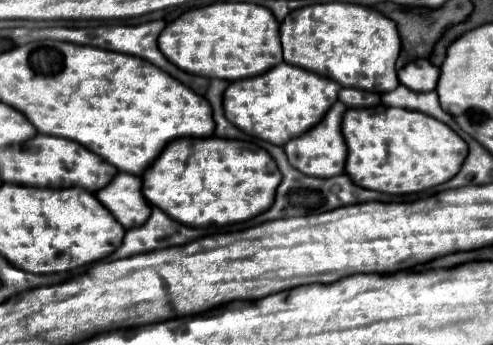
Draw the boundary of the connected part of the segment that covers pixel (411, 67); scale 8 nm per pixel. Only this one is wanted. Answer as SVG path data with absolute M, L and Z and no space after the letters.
M413 60L397 72L399 82L411 90L435 90L439 80L439 68L429 60Z

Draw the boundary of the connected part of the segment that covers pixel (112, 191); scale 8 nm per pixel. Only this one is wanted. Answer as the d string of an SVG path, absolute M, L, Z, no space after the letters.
M117 174L97 192L97 198L115 214L123 228L141 226L151 214L151 206L141 194L141 178L135 178L135 174Z

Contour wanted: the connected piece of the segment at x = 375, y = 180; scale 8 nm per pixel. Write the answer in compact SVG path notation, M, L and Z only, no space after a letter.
M383 104L367 110L349 108L343 116L343 138L349 148L345 172L367 190L387 194L409 194L439 186L451 180L465 156L465 140L447 124L405 108L387 108Z

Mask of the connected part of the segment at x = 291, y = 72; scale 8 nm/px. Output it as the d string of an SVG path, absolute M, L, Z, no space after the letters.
M281 62L261 76L231 82L223 94L223 108L227 120L245 134L283 146L319 124L323 114L337 102L339 90L341 86L331 78Z

